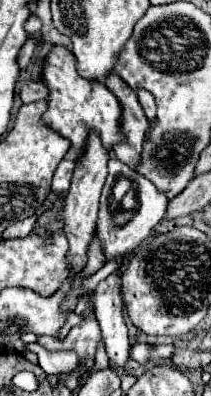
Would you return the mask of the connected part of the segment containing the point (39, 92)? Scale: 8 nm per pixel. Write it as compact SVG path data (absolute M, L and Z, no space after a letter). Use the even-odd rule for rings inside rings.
M27 81L23 87L21 87L21 99L23 103L33 103L33 101L41 101L41 99L47 99L49 97L49 91L45 87L43 81Z

